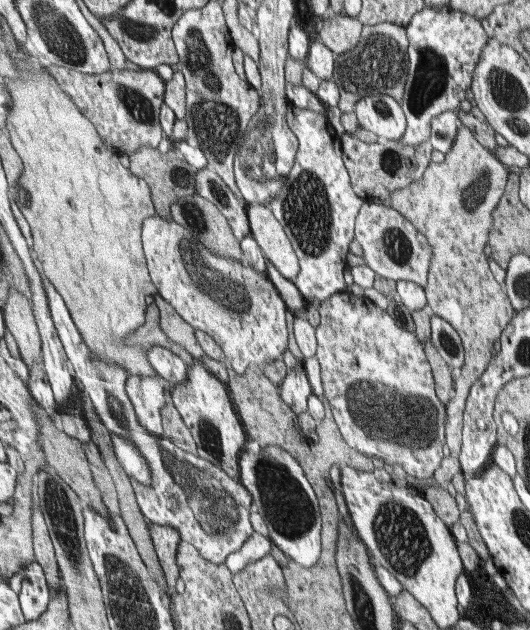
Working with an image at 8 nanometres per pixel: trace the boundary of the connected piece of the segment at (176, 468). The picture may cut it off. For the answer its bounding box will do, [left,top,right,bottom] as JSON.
[42,277,253,565]

